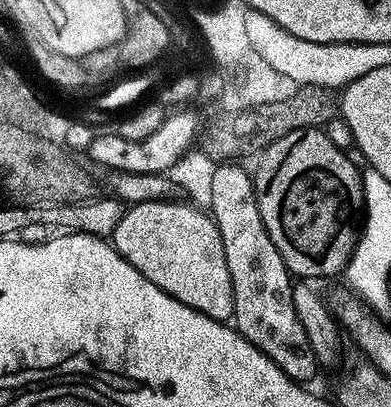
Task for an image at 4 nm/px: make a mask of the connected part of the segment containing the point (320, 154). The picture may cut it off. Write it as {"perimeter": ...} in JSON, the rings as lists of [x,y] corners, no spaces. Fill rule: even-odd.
{"perimeter":[[[307,127],[302,130],[288,132],[281,139],[275,140],[271,145],[266,147],[256,159],[257,171],[253,174],[251,185],[257,203],[259,204],[259,216],[263,216],[263,224],[267,228],[267,232],[271,236],[271,240],[275,244],[275,248],[279,248],[279,256],[283,256],[285,266],[290,272],[290,275],[296,276],[301,280],[318,280],[317,278],[329,278],[332,274],[340,275],[344,271],[345,266],[352,256],[353,249],[356,247],[359,235],[359,227],[363,222],[363,207],[367,202],[365,196],[365,186],[361,183],[361,174],[357,171],[357,166],[325,135],[326,131],[318,127]]]}

